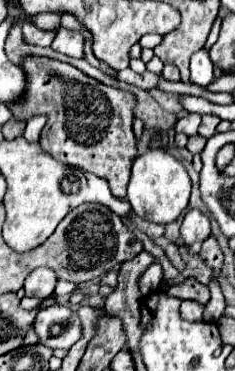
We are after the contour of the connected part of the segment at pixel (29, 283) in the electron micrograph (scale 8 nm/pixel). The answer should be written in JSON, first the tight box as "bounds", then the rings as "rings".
{"bounds":[24,267,56,299],"rings":[[[38,267],[34,269],[28,277],[26,277],[26,283],[24,283],[24,289],[26,289],[26,295],[28,297],[38,297],[38,299],[46,299],[54,293],[54,287],[56,287],[56,273],[52,269],[46,269],[46,267]]]}

